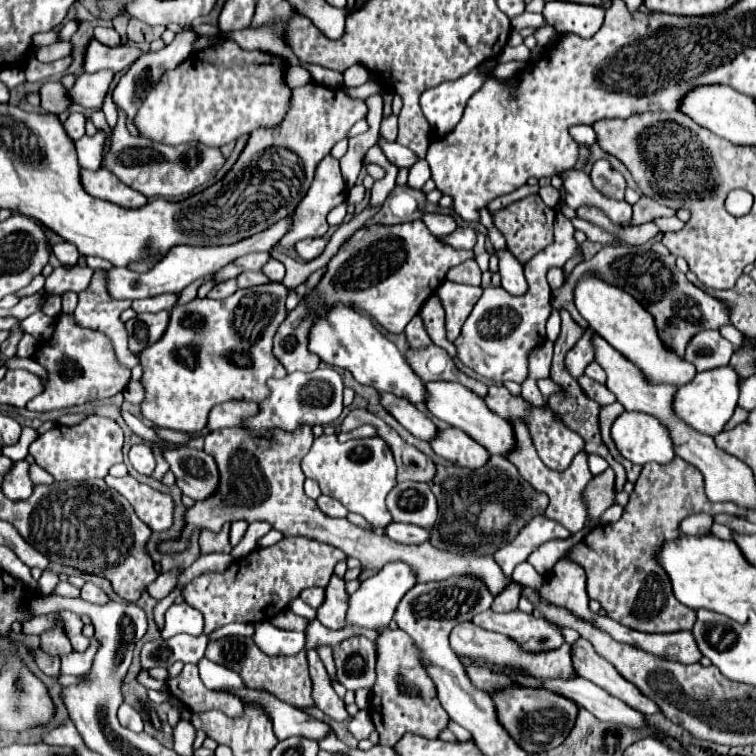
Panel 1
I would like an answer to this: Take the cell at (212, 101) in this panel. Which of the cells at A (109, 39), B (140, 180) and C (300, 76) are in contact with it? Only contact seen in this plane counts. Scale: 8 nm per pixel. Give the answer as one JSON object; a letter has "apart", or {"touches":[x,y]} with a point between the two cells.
{"A":"apart","B":{"touches":[179,143]},"C":{"touches":[284,79]}}

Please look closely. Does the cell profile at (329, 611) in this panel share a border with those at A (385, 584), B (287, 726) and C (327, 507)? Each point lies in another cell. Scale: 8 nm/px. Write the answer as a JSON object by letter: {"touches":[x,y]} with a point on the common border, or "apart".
{"A":{"touches":[346,610]},"B":"apart","C":"apart"}

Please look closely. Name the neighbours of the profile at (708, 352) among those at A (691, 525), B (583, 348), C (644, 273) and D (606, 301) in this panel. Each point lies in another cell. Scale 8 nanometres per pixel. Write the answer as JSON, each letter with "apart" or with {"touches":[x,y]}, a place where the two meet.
{"A":"apart","B":"apart","C":{"touches":[694,336]},"D":{"touches":[691,364]}}

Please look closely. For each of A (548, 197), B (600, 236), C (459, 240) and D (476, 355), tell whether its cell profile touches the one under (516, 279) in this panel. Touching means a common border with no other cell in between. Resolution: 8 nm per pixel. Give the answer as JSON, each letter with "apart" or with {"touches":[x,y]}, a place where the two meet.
{"A":"apart","B":"apart","C":"apart","D":{"touches":[524,292]}}

